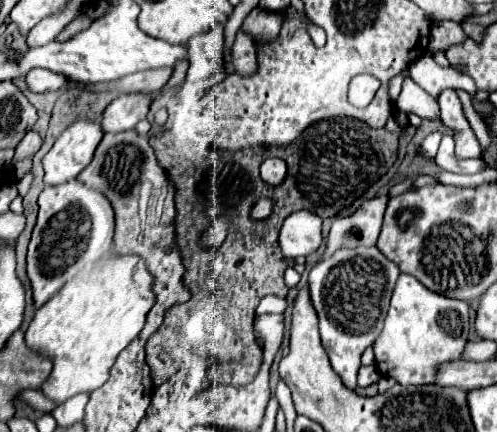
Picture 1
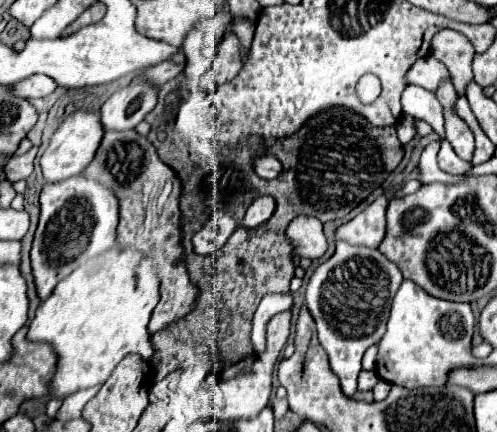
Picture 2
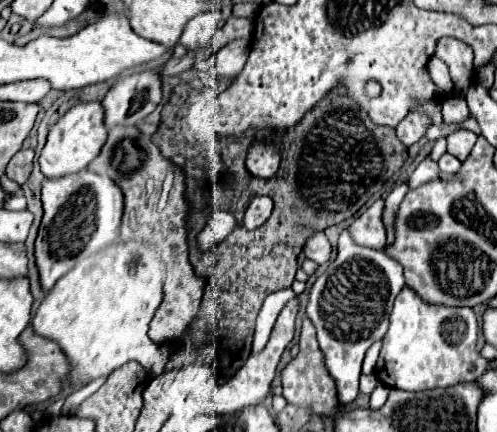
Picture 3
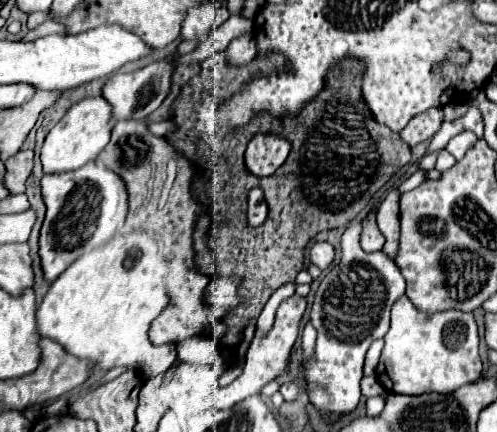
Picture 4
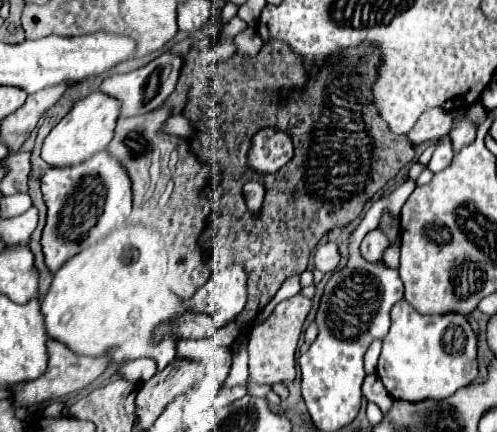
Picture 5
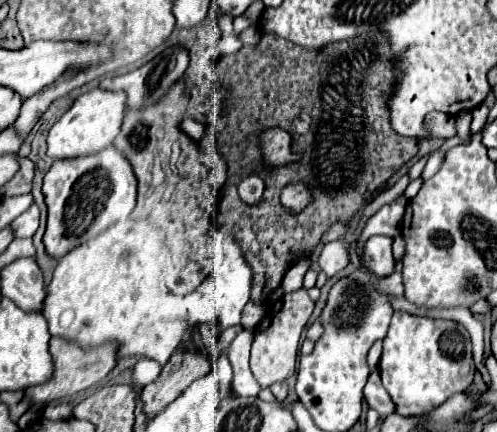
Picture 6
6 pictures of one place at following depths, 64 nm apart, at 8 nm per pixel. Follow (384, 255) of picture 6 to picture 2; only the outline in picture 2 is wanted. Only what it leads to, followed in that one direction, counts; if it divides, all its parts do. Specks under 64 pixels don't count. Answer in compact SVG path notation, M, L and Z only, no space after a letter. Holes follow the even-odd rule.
M376 198L364 212L360 212L350 222L342 224L336 238L348 240L350 244L362 244L368 248L378 248L386 236L386 206L388 198Z

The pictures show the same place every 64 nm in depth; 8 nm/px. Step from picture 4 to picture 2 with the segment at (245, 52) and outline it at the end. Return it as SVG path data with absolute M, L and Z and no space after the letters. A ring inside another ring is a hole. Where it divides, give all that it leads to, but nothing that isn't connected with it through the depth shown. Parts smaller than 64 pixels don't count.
M226 34L226 38L220 42L220 48L216 48L216 66L212 66L216 82L218 84L230 82L232 76L240 72L240 68L242 68L240 40L234 34Z

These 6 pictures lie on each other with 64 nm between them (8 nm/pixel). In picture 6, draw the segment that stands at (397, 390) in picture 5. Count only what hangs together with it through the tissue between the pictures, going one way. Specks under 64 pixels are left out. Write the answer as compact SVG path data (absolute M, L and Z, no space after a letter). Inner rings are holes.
M394 312L388 336L384 338L384 352L378 370L382 374L382 384L396 406L394 414L428 414L434 408L438 408L444 400L448 400L452 394L466 392L466 388L472 384L476 368L472 360L470 334L464 326L450 320L432 320L412 316L408 312Z

